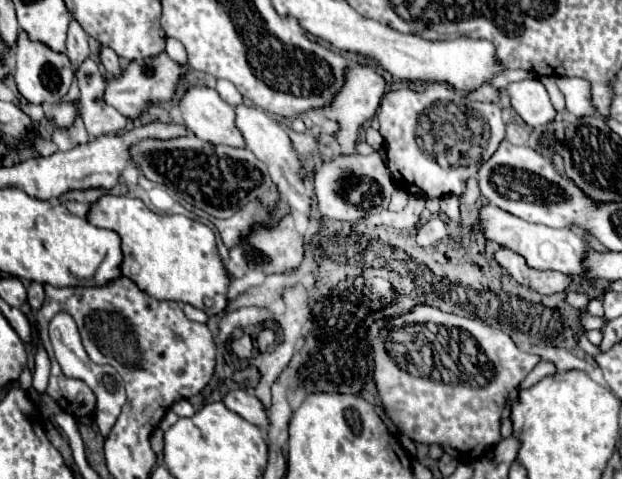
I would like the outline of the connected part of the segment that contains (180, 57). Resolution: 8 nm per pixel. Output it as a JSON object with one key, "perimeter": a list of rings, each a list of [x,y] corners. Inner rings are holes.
{"perimeter":[[[167,39],[167,55],[177,61],[179,65],[185,65],[187,61],[187,53],[185,53],[185,47],[177,41],[177,39]]]}

